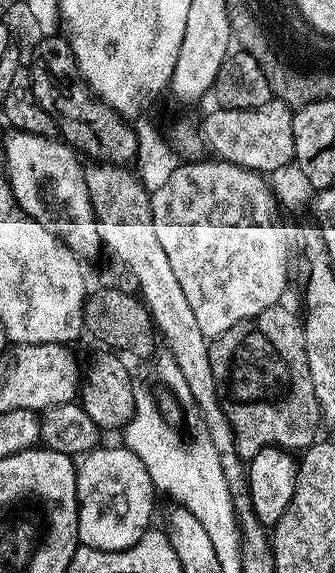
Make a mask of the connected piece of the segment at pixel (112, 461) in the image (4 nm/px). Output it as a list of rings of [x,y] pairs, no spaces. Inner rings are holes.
[[[95,447],[82,456],[75,476],[80,544],[104,551],[120,551],[131,547],[152,526],[151,514],[155,511],[157,492],[145,465],[141,465],[141,457],[127,447]]]

